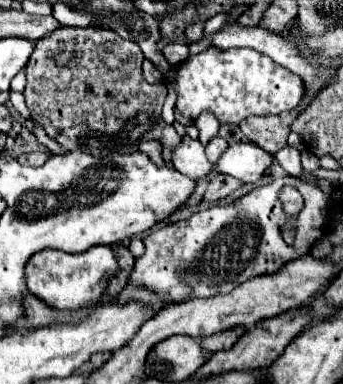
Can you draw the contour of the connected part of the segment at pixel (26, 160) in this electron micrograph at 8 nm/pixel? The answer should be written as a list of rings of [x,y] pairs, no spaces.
[[[35,151],[35,153],[25,153],[25,155],[19,155],[17,161],[21,165],[31,165],[40,167],[51,157],[51,153],[47,151]]]

